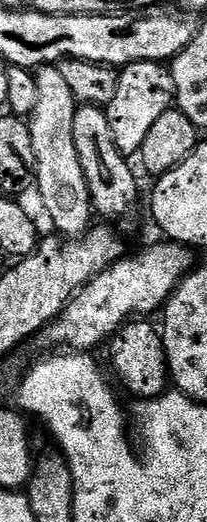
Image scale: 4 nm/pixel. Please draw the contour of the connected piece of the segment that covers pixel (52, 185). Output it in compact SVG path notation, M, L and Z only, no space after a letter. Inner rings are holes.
M58 65L41 66L34 71L37 80L37 108L29 116L33 152L37 156L37 191L51 222L60 235L76 240L83 237L93 225L91 193L73 144L73 116L77 103L69 84L61 77Z

